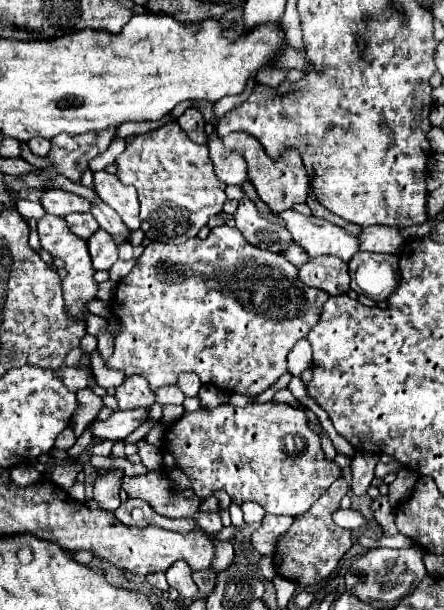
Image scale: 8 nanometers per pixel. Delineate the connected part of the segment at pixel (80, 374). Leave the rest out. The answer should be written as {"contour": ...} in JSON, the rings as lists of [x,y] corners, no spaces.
{"contour":[[[74,366],[74,368],[60,368],[60,376],[64,376],[64,384],[68,384],[68,388],[72,388],[72,392],[76,390],[82,390],[82,388],[92,388],[92,392],[96,392],[98,396],[104,396],[106,392],[94,384],[94,376],[92,376],[92,368],[88,366]]]}

